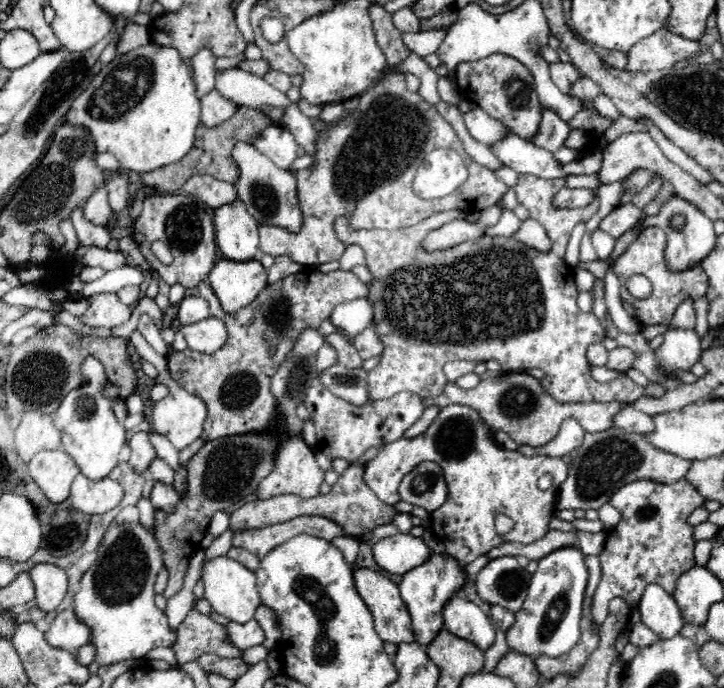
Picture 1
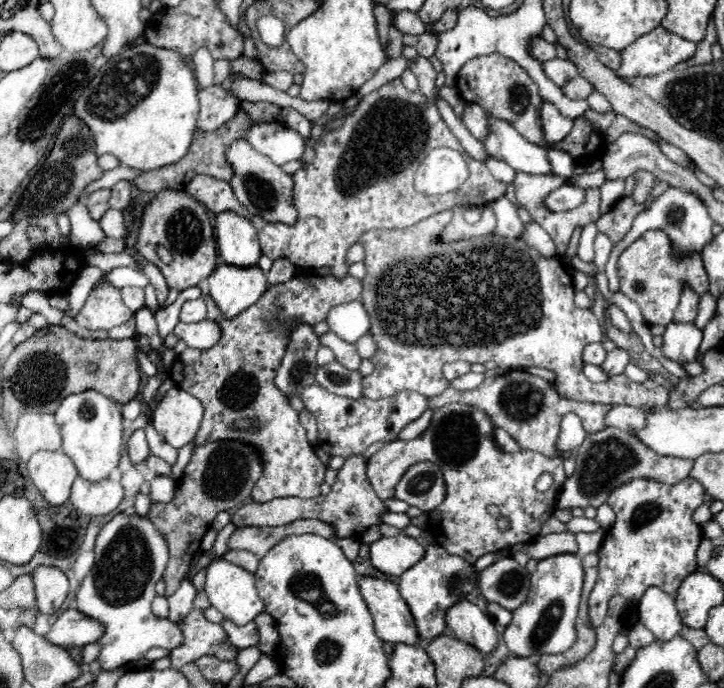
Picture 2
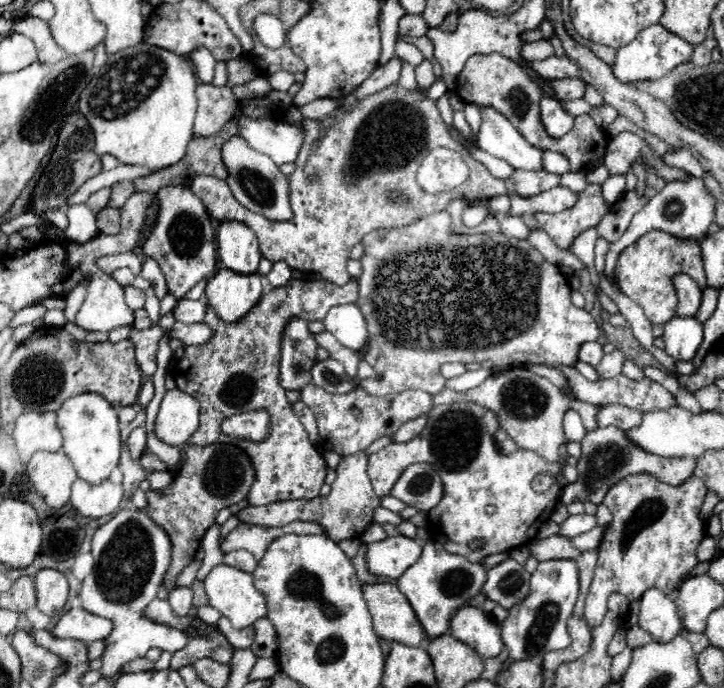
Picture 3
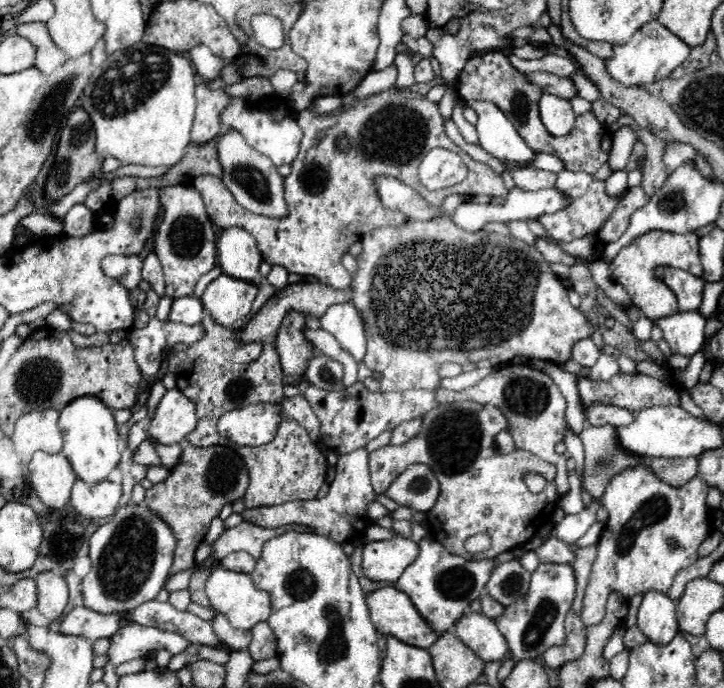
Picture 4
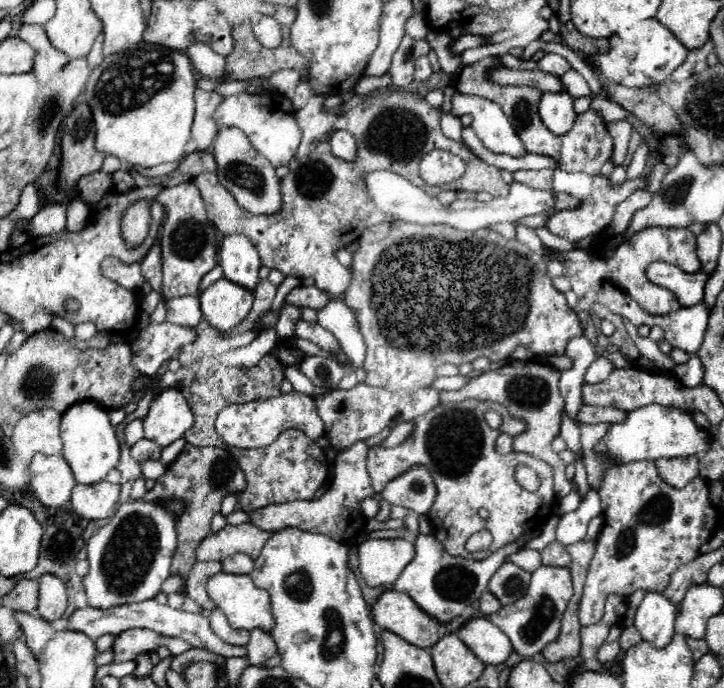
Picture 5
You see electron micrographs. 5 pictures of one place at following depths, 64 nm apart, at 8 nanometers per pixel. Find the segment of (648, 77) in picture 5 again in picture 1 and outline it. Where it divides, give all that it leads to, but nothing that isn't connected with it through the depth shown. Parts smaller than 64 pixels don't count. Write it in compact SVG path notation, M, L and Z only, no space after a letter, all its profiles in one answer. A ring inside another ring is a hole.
M658 30L654 36L642 38L628 52L628 72L656 72L674 66L680 60L686 60L698 52L696 40L686 40L668 30Z

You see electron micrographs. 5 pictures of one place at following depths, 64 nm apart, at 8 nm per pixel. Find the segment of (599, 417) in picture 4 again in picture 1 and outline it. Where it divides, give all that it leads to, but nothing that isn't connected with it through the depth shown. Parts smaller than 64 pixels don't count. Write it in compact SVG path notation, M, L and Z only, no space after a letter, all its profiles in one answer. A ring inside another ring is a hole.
M622 408L614 416L612 424L616 428L622 428L622 430L634 432L634 434L646 434L646 432L652 432L654 430L650 416L644 414L644 412L640 412L640 410L634 410L634 408Z

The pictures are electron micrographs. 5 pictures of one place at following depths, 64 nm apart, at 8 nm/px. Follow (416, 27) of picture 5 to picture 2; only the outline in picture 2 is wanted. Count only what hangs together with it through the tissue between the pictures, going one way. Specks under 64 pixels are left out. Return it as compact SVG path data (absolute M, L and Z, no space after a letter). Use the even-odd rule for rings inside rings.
M408 10L398 12L398 16L396 16L396 28L402 34L412 34L412 36L418 36L418 34L426 32L426 24L422 22L422 18L418 14L414 14L414 12L408 12Z

